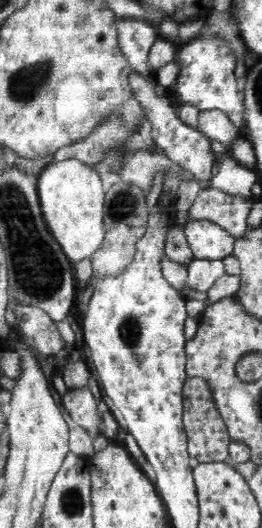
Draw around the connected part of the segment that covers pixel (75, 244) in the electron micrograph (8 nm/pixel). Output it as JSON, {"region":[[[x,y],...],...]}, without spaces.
{"region":[[[78,159],[52,161],[38,174],[38,196],[45,223],[68,260],[73,263],[90,258],[106,237],[104,224],[106,194],[100,175]]]}

